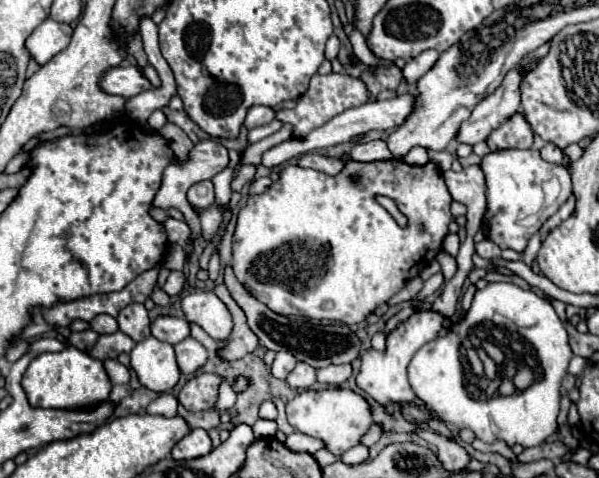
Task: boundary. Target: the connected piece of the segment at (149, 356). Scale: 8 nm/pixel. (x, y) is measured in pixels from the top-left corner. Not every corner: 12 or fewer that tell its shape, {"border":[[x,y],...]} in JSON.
{"border":[[153,336],[135,344],[131,366],[159,394],[181,374],[173,346]]}

